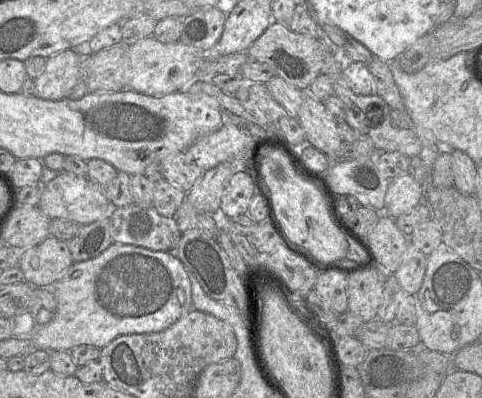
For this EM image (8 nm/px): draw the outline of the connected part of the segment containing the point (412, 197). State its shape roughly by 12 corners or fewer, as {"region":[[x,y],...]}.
{"region":[[412,175],[389,181],[382,215],[395,219],[424,203]]}

